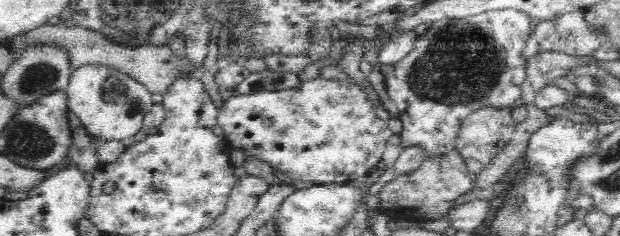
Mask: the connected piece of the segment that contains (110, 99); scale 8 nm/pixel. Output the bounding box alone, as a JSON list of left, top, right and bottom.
[66,62,154,139]

